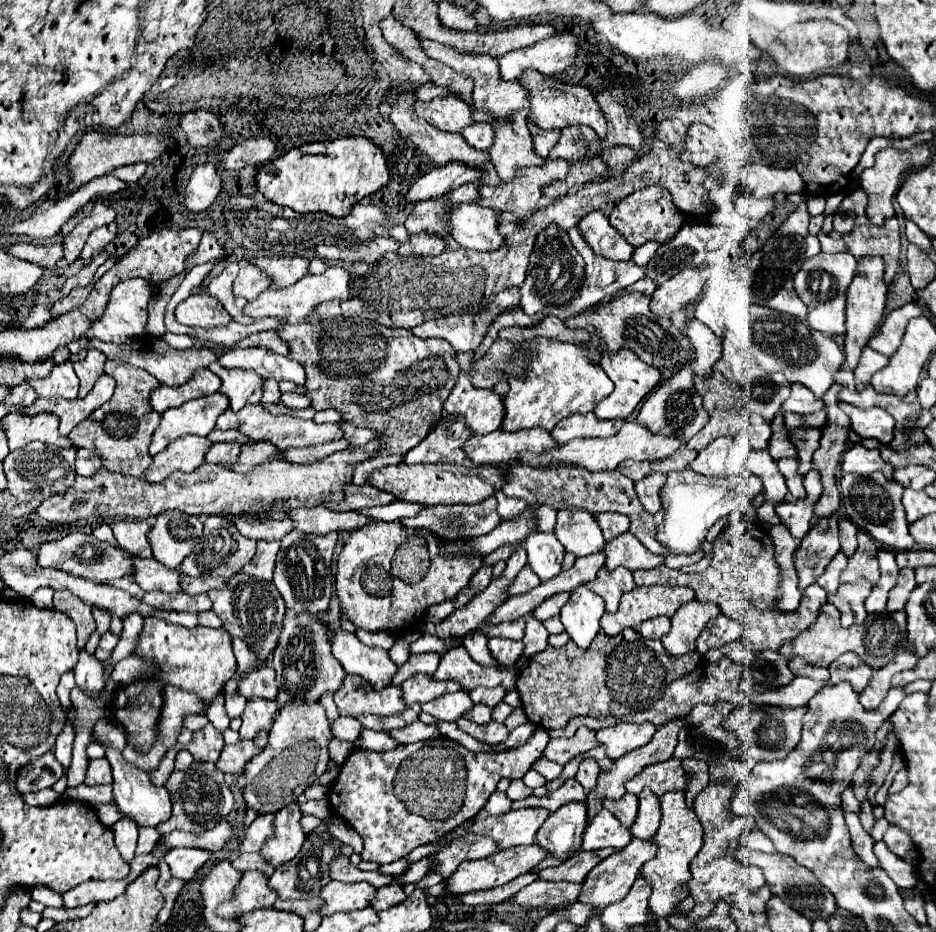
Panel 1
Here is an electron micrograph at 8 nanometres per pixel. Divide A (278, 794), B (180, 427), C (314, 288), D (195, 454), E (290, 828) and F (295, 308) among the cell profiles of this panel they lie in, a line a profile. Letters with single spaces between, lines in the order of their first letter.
A
B
C F
D
E

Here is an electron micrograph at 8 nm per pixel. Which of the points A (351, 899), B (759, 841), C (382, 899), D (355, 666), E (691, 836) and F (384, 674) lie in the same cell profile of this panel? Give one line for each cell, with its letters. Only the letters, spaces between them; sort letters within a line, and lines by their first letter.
A
B
C
D F
E

